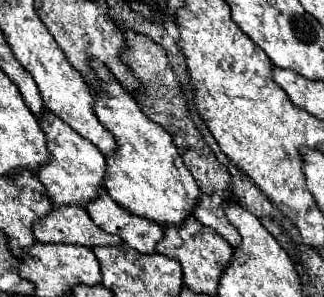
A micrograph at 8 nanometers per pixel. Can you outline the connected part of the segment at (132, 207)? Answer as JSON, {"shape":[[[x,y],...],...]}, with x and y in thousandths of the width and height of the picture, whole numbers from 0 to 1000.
{"shape":[[[278,205],[309,259],[321,313],[290,320],[290,374],[315,421],[346,441],[364,475],[364,508],[333,542],[333,609],[327,643],[333,657],[389,710],[463,737],[500,764],[519,758],[562,758],[617,684],[617,623],[580,576],[537,488],[531,461],[512,448],[506,428],[463,407],[426,360],[420,333],[383,306],[346,253],[302,219],[302,205]]]}

